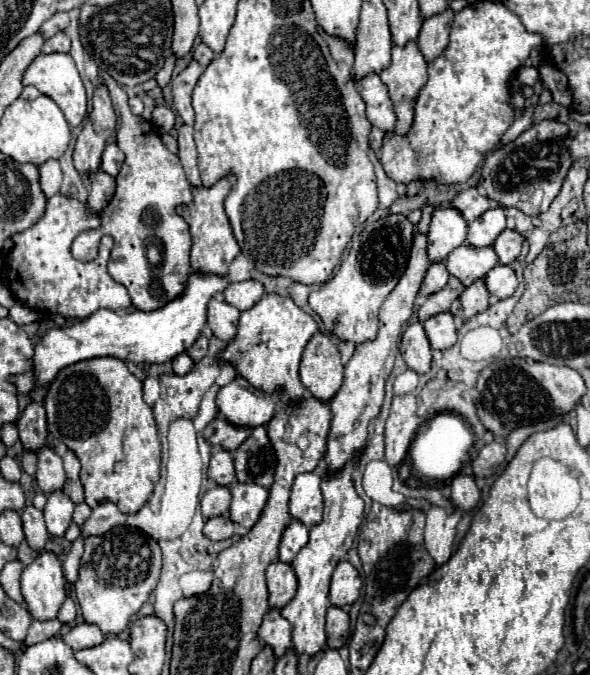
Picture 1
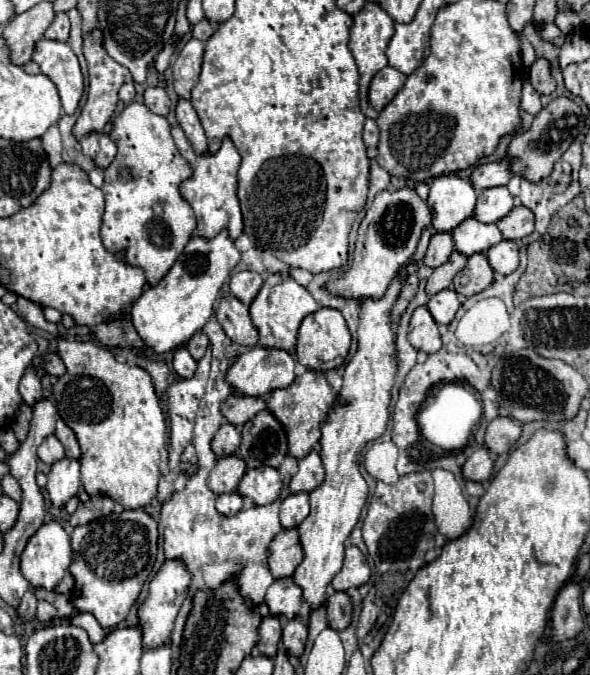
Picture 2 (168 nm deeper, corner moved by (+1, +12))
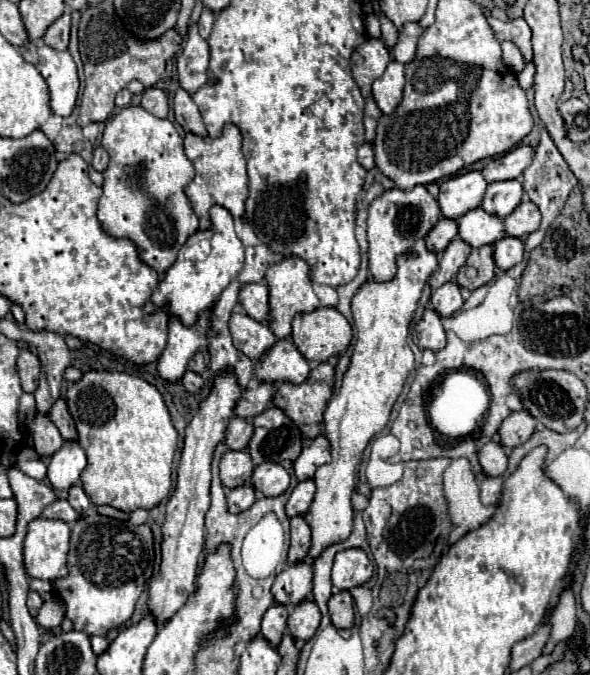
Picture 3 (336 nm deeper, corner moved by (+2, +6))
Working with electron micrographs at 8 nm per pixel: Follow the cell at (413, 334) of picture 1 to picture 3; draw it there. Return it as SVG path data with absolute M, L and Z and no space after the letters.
M432 308L424 310L420 322L414 326L412 338L414 338L414 344L420 350L438 352L438 350L442 350L446 346L446 334L444 334L440 316Z

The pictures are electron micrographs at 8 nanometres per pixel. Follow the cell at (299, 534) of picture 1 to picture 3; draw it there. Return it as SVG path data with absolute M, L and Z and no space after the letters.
M306 480L306 482L300 482L294 492L290 494L288 498L288 504L286 504L286 516L288 518L294 518L294 516L304 516L312 504L312 498L314 498L314 480Z

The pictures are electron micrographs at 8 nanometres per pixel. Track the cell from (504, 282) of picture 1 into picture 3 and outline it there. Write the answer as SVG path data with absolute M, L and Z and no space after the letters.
M506 236L494 244L494 262L500 270L510 270L518 262L522 262L524 244L520 238Z

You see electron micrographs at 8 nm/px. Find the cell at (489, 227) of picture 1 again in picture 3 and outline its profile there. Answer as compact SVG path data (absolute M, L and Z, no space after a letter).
M518 180L492 182L486 188L486 194L482 200L482 210L488 214L494 214L498 218L506 218L522 202L522 194L524 194L524 190Z

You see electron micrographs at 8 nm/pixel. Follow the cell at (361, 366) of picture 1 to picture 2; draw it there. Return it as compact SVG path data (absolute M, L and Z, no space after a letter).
M407 264L403 270L407 272L407 280L405 280L405 286L403 286L403 290L401 290L401 296L399 296L397 304L393 306L393 322L395 322L395 324L399 322L399 316L401 316L401 312L407 308L409 300L415 296L417 284L419 284L419 280L417 280L417 266L415 266L415 264Z

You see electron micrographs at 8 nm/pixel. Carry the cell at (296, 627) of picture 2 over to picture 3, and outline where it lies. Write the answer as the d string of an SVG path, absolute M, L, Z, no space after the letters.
M304 600L292 608L288 618L288 632L294 636L296 642L308 642L320 624L320 610L314 602Z

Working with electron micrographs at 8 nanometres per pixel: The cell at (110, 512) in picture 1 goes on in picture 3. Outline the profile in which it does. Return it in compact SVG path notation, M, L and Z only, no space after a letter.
M56 500L54 504L50 504L44 512L42 512L44 518L54 518L54 520L64 520L66 524L74 524L76 520L82 518L82 514L78 514L66 500Z

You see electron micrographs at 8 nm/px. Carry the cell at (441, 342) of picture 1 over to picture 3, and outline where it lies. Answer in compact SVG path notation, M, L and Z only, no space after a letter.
M446 282L446 286L440 286L438 290L434 290L432 296L430 296L430 302L432 302L432 308L442 318L450 318L464 304L464 300L460 296L460 288L458 288L456 282Z

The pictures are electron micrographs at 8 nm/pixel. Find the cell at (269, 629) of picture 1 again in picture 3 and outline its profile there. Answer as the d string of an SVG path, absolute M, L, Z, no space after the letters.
M298 562L294 566L288 566L276 576L276 582L272 586L272 596L276 604L282 606L296 606L306 600L306 596L312 594L312 564L310 562Z

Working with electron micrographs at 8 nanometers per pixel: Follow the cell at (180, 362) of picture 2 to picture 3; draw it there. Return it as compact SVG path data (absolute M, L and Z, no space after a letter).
M186 370L180 382L184 384L184 388L186 388L190 394L198 394L198 392L202 390L202 386L204 386L202 376L200 376L200 374L196 374L196 372L192 372L192 370Z

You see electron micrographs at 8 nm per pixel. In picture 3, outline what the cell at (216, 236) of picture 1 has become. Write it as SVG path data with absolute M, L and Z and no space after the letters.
M226 124L220 138L210 138L210 136L202 138L196 134L184 136L184 152L196 168L196 176L184 188L184 192L200 220L200 230L212 228L210 222L212 206L226 208L234 218L244 216L244 200L248 198L248 176L246 176L246 160L240 148L242 148L242 136L234 124Z

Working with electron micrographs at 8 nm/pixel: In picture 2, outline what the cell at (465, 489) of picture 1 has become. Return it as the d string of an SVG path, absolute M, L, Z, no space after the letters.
M481 446L477 448L469 458L467 462L463 464L463 476L467 480L475 480L475 482L485 482L493 472L493 458L491 458L491 452Z

